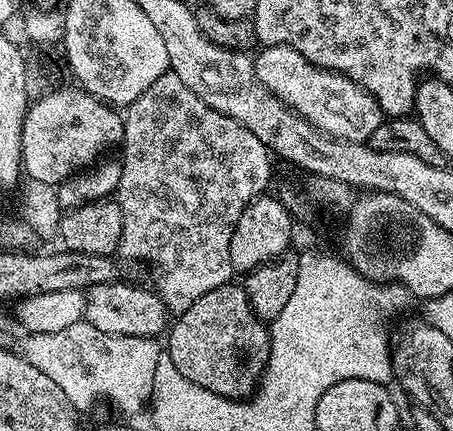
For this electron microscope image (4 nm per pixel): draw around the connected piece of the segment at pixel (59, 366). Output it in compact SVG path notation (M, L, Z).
M85 319L59 332L22 336L16 345L20 355L53 379L77 411L86 412L100 400L116 402L124 414L136 414L149 405L158 358L162 354L161 343L155 337L106 334Z

